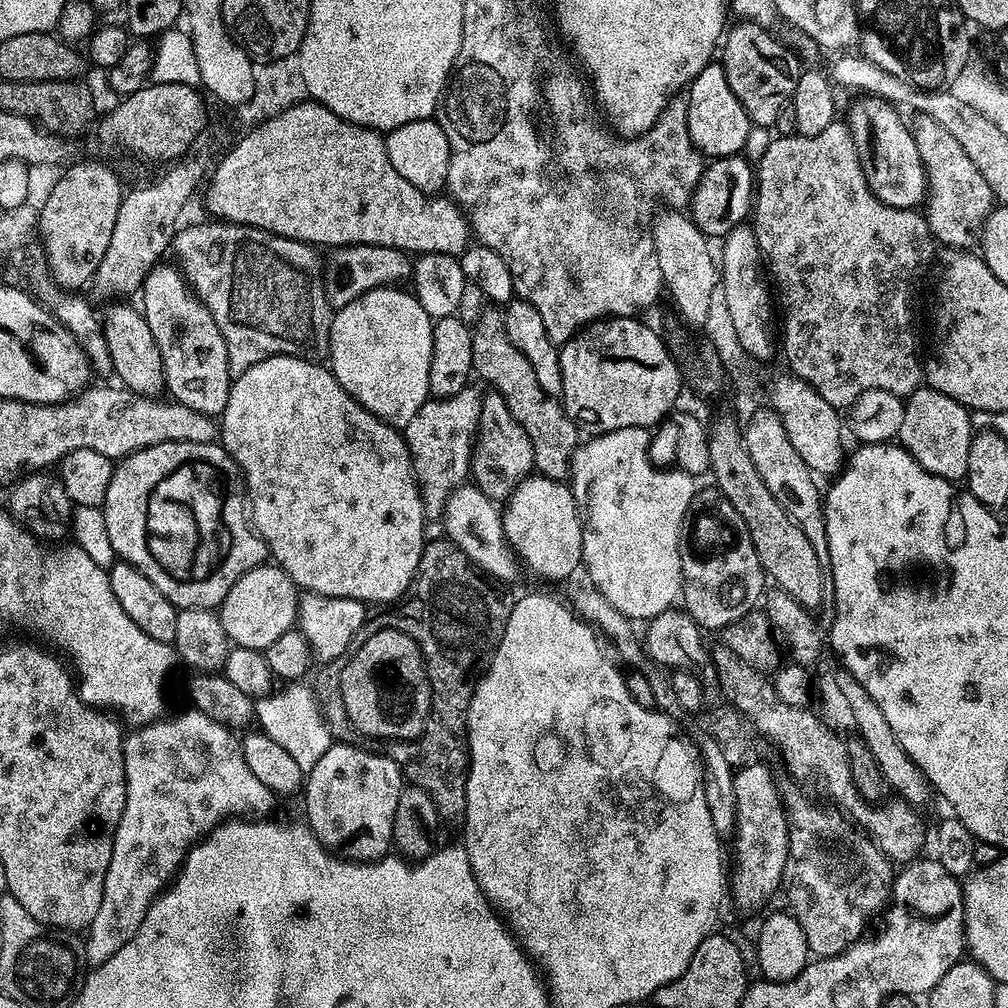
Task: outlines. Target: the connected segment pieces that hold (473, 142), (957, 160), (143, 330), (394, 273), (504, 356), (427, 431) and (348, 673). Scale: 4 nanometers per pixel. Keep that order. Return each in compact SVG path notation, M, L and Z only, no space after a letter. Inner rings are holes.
M461 48L458 50L456 64L452 67L452 75L448 77L444 95L438 105L438 121L446 138L458 138L472 148L478 148L480 144L488 142L498 144L502 140L502 128L510 110L506 80L494 66L486 64L482 58L484 52L464 54Z
M916 114L911 117L910 127L918 148L918 158L922 158L924 167L926 199L922 205L922 215L932 239L937 245L945 244L943 247L948 250L971 249L979 241L980 227L993 210L992 190L981 171L962 150L961 143L941 123Z
M112 304L102 312L102 327L106 346L110 348L110 362L115 379L120 379L119 383L129 392L159 397L165 391L162 356L158 354L150 326L146 326L143 311L139 307L131 308L128 304Z
M353 244L346 248L333 248L327 255L322 260L324 289L328 295L328 305L334 310L375 288L403 285L403 280L407 281L413 275L413 261L402 248Z
M484 306L480 317L474 323L472 333L472 371L477 377L488 383L489 389L504 399L510 406L510 414L518 418L518 426L526 430L526 438L530 438L532 462L535 471L551 480L567 481L572 466L572 454L578 447L578 429L576 424L565 416L559 399L553 398L538 386L538 377L534 375L534 366L526 362L525 356L506 338L504 314L499 307Z
M464 388L448 399L430 398L402 430L420 488L424 517L429 521L443 517L445 504L452 491L463 485L471 475L472 449L475 447L481 414L481 393L474 388Z
M384 628L371 635L357 652L351 653L342 671L342 706L348 715L348 723L364 736L377 736L388 742L411 742L420 732L420 720L424 720L424 708L428 708L428 688L424 688L424 672L420 672L420 656L412 648L408 636L400 636L397 628Z

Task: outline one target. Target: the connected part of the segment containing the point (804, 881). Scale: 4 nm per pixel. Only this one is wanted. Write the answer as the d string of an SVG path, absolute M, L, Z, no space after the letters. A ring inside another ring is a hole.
M798 789L785 791L782 799L788 813L788 853L782 881L782 896L784 892L792 917L798 922L798 926L802 926L802 934L806 934L809 953L816 958L837 956L865 935L864 927L871 922L875 912L885 911L894 879L893 861L882 858L878 854L875 840L865 835L859 827L853 826L843 815L835 811L823 812L818 805L811 804Z

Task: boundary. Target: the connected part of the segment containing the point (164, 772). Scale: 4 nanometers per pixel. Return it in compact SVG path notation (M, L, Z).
M191 706L185 708L185 712L180 712L177 716L168 714L161 719L153 720L151 724L139 725L135 730L127 733L124 741L126 806L122 810L122 818L118 822L118 830L114 834L112 853L110 854L110 866L106 870L106 882L102 886L102 903L98 906L98 914L94 914L94 922L86 930L84 958L89 965L95 966L106 962L106 958L110 958L118 950L122 950L122 946L126 946L126 942L130 942L130 938L134 938L134 934L138 930L138 926L142 926L142 918L146 918L148 908L153 900L168 887L170 881L175 877L176 873L179 872L180 866L184 863L184 858L188 855L188 850L193 844L197 843L201 838L207 837L208 833L211 832L217 824L229 819L229 817L264 818L271 813L268 811L272 808L274 793L254 776L253 771L250 770L250 767L246 764L246 758L243 757L241 741L238 739L237 733L229 728L228 725L219 724L214 718L202 714L196 708Z

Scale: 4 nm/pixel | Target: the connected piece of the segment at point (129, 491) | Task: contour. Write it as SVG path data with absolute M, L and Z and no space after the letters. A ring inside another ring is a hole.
M162 442L158 446L150 446L130 453L129 456L125 456L113 467L110 486L106 486L106 498L102 509L105 516L106 531L110 538L110 546L113 547L115 555L123 563L132 564L142 574L146 574L146 578L150 578L150 582L154 582L154 586L158 586L158 590L162 590L162 594L166 594L166 598L170 598L170 602L175 604L177 609L219 609L221 602L226 598L226 594L230 594L230 586L234 586L234 582L238 582L238 578L242 578L242 574L246 574L250 570L254 570L259 564L265 563L270 556L268 545L260 539L255 527L246 515L246 485L242 479L240 467L234 462L230 453L224 449L224 445L219 442L210 444Z

